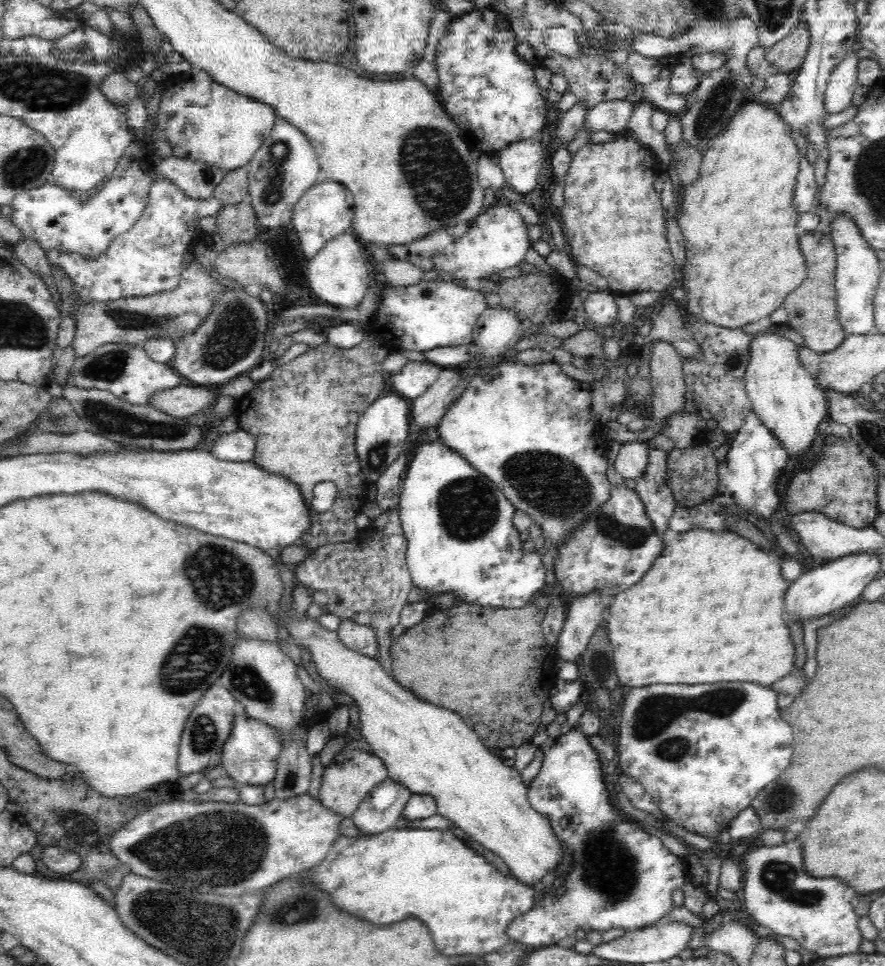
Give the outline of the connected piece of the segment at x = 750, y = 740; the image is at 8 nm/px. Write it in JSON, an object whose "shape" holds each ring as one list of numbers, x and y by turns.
{"shape":[[650,684,640,688,630,688,625,694,624,706,622,706,622,720,620,720,620,734,618,734,618,760,620,760,620,772,632,776,637,782,644,785,646,791,652,795,654,803,659,807,665,818,674,821,687,831,696,835,704,835,711,838,720,830,727,828,728,823,738,812,751,805,757,793,773,782,786,771,793,754,793,731,788,721,784,720,777,710,778,692,772,687,759,684]]}

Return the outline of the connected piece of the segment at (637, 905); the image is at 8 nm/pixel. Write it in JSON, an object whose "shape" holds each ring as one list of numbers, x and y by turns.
{"shape":[[578,722,550,746,540,774,527,789,532,809,549,820,554,836,561,841,561,848,572,863,560,878,560,892,553,892,548,886,536,906,512,920,507,928,509,940,541,948,556,945,560,940,574,936,578,930,600,934,608,930,642,930,674,910,673,892,684,890,689,882,684,857,669,851,658,836,648,833,637,821,625,816,620,808,615,808,610,789,606,786,599,753,591,746,589,736]]}

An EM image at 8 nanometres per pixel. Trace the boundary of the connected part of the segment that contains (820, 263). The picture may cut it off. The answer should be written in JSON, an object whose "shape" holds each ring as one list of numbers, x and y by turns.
{"shape":[[814,229,802,232,800,248,805,259,807,274,802,285,785,299,783,307,787,310,787,325,794,327,794,330,804,337,810,350,824,354,838,348,848,336,839,324,835,292,837,262,834,245,828,234]]}

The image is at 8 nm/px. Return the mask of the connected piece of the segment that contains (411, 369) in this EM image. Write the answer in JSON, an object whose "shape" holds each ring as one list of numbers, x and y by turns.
{"shape":[[409,360,401,370,391,373,390,380,398,395,414,401,434,384,442,369,430,361]]}

